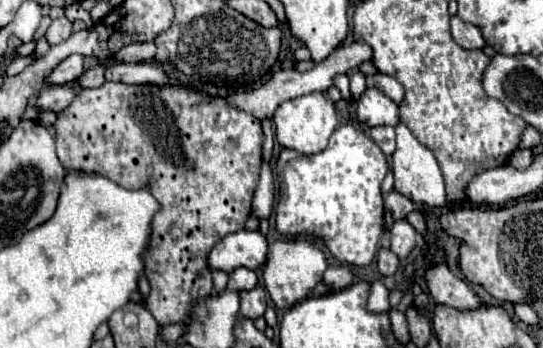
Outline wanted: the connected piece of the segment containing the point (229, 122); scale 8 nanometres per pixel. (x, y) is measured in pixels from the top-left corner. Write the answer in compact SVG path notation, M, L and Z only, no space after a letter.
M106 81L98 89L80 89L72 105L58 113L54 129L58 159L68 171L98 171L130 189L150 187L160 209L152 219L150 243L142 253L144 273L152 287L146 297L146 307L150 307L150 313L162 325L188 321L192 301L204 299L214 291L212 271L206 263L208 253L226 235L244 229L244 223L250 217L252 195L262 165L264 135L260 119L228 107L222 97L196 93L188 87L126 85Z

